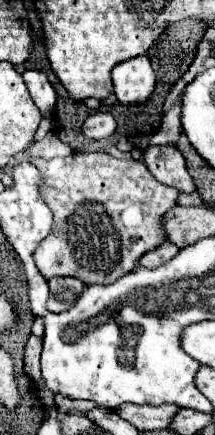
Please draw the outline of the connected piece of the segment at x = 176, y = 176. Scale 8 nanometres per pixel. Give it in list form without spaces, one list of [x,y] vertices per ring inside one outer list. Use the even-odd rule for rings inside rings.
[[[149,146],[143,154],[143,162],[149,172],[167,186],[179,192],[193,192],[195,184],[185,168],[185,160],[175,146]]]

